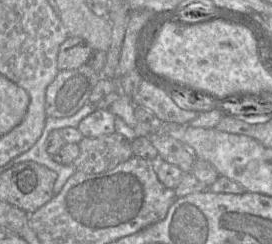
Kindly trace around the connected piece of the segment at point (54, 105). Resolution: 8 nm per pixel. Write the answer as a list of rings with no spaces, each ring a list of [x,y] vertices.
[[[84,64],[76,69],[61,70],[46,89],[47,117],[69,117],[89,102],[89,96],[101,75]]]

